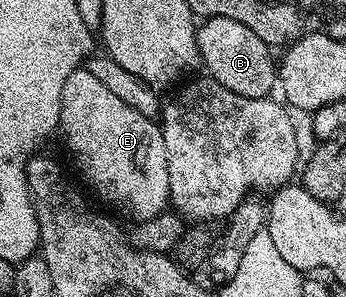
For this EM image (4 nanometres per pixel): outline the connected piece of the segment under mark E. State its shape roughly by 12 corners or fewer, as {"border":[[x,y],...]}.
{"border":[[93,73],[59,127],[88,185],[135,221],[168,206],[160,124]]}

